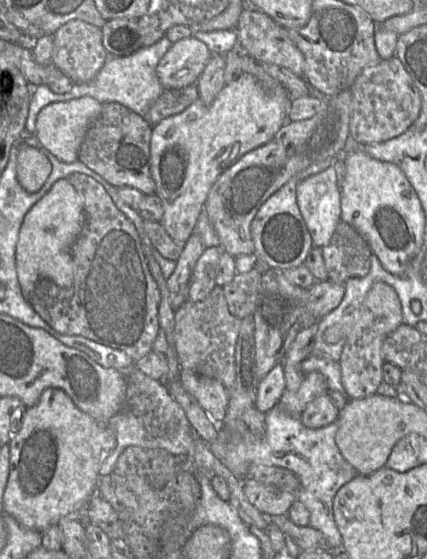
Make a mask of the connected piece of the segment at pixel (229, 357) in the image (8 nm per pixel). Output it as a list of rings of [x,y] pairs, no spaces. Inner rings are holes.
[[[215,286],[210,295],[202,301],[186,301],[175,312],[175,331],[173,346],[179,359],[181,369],[221,381],[229,394],[236,380],[236,343],[241,328],[241,319],[232,315],[228,309],[223,286]]]

